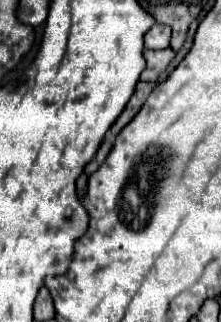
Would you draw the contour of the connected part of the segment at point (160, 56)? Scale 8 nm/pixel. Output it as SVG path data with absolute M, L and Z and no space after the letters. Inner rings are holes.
M172 49L144 51L144 57L146 57L146 69L142 71L140 79L142 79L142 81L158 81L160 73L166 71L166 67L172 63L174 55L176 55L176 53L174 53Z

